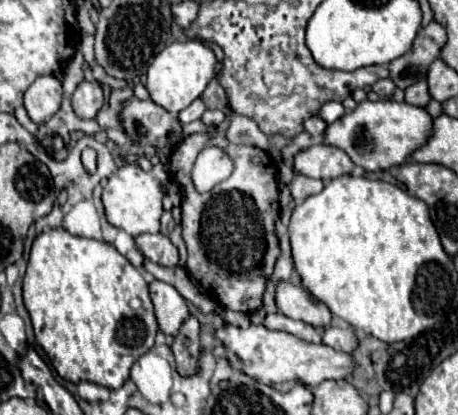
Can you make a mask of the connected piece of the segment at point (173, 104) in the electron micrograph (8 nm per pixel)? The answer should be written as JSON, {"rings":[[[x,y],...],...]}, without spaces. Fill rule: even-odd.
{"rings":[[[198,40],[172,42],[150,64],[146,74],[148,76],[146,90],[150,92],[152,102],[156,102],[158,106],[166,108],[172,114],[178,114],[204,92],[208,82],[214,78],[214,66],[216,66],[216,56],[206,44]]]}

